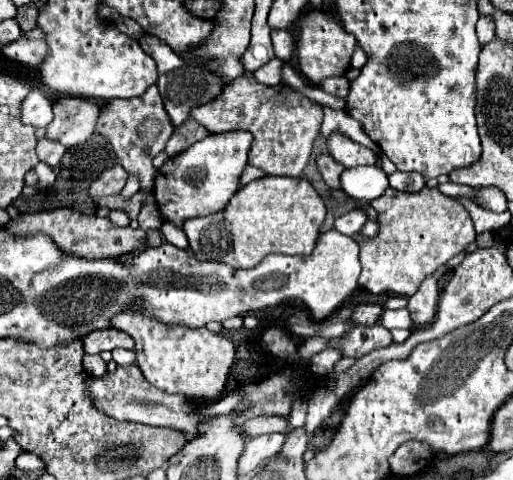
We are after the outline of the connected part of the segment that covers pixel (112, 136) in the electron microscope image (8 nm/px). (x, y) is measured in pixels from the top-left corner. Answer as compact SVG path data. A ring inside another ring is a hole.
M150 86L148 94L144 94L144 98L132 98L132 102L108 102L102 112L100 112L100 118L98 118L98 126L96 130L112 144L114 148L114 154L118 156L120 164L124 166L126 172L130 174L136 174L140 178L140 192L146 194L146 200L142 204L142 210L138 214L138 226L142 230L150 230L150 228L160 228L162 226L162 214L158 210L158 204L156 204L156 198L154 198L154 178L156 178L156 168L152 166L152 158L156 154L160 154L168 142L168 138L172 136L174 132L174 126L162 106L162 98L160 98L160 92L158 92L158 86ZM148 116L154 116L154 118L160 118L162 122L162 134L160 134L160 140L156 140L152 146L144 146L138 138L138 126L144 118Z

